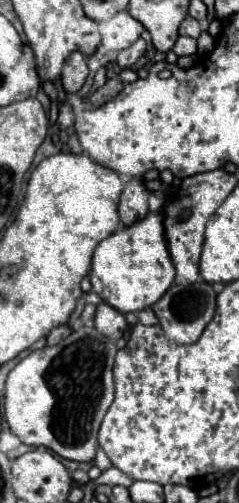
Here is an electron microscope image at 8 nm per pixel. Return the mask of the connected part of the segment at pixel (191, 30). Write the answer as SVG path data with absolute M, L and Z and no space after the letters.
M186 16L180 24L180 34L182 36L190 36L190 38L198 38L200 36L200 24L196 20L192 20L192 16Z

